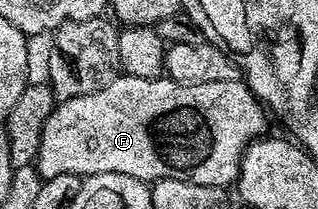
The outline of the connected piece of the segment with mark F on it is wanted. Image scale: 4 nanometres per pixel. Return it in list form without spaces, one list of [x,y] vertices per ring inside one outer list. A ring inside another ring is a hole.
[[[124,74],[113,80],[106,88],[102,88],[93,94],[78,96],[77,98],[63,99],[53,109],[51,116],[44,121],[44,131],[40,137],[40,147],[36,153],[35,168],[40,173],[41,179],[47,180],[59,174],[78,174],[87,176],[89,174],[125,174],[134,176],[142,182],[149,184],[161,182],[162,180],[178,180],[190,184],[202,184],[203,186],[219,186],[228,188],[235,183],[240,176],[240,159],[243,158],[249,142],[261,137],[264,130],[264,114],[261,103],[252,95],[251,90],[243,81],[233,80],[231,82],[207,82],[197,86],[183,86],[173,82],[167,76],[159,78],[135,78]]]

